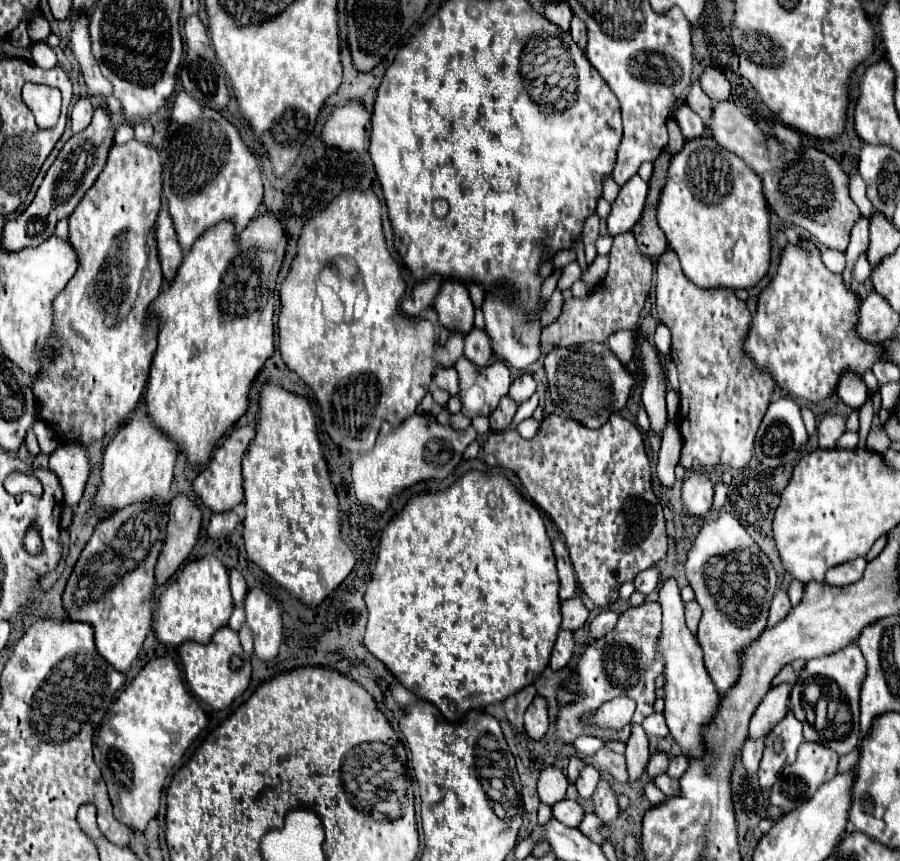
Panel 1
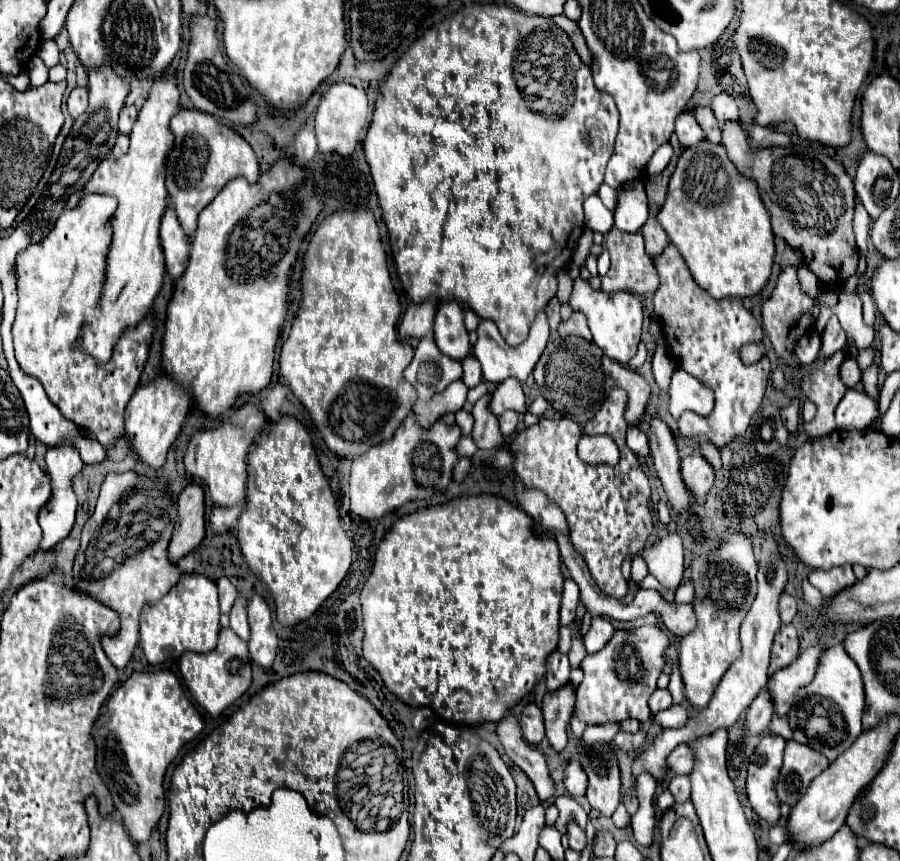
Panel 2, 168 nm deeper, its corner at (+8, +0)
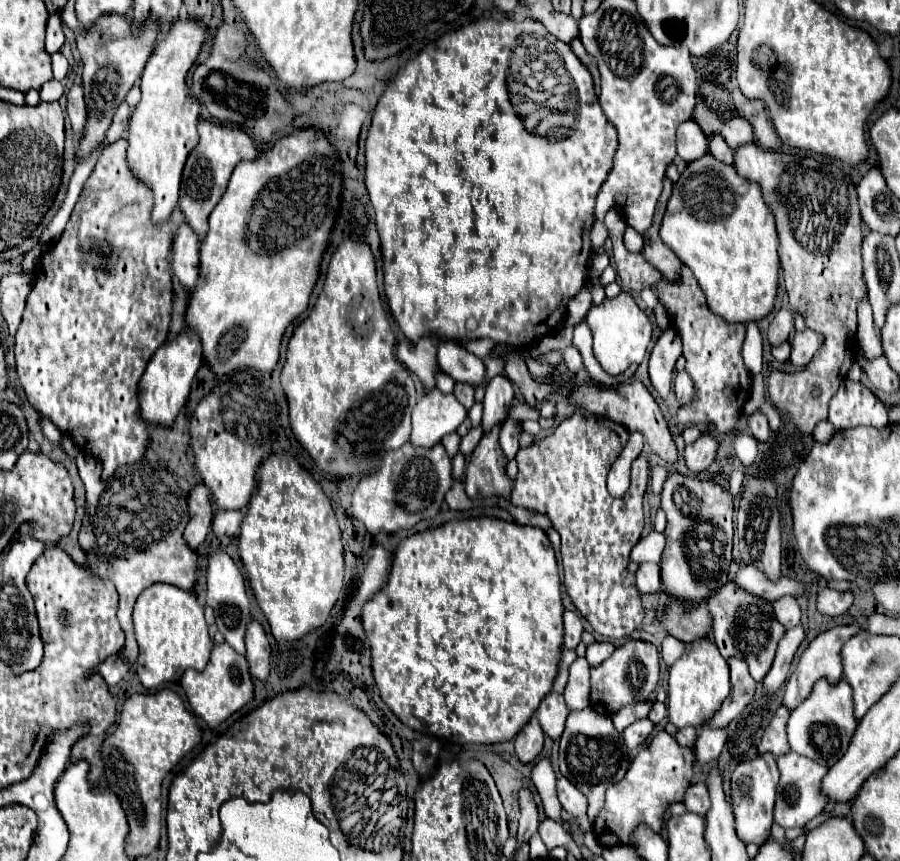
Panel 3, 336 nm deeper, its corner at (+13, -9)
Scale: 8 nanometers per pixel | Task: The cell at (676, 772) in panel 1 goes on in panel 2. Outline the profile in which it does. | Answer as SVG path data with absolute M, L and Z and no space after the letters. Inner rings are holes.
M682 744L670 754L670 772L674 774L690 774L694 768L694 752L690 746Z

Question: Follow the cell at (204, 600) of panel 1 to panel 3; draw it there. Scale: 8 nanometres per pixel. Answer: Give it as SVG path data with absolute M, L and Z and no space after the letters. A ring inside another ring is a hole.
M169 583L149 585L135 603L133 621L139 643L137 675L145 687L157 689L165 681L177 681L185 669L205 669L213 641L205 623L203 605L193 591L183 591Z

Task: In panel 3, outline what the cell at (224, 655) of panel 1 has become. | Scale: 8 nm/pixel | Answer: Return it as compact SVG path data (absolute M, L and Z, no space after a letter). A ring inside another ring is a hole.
M226 642L213 647L211 659L203 671L187 669L181 677L181 687L185 689L193 713L199 715L209 727L217 727L253 697L253 683L247 669L247 659L233 651Z

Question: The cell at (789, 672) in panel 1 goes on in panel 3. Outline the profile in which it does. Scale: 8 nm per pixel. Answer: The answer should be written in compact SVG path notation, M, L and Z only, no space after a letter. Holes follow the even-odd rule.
M727 583L717 593L713 593L713 597L709 597L709 601L705 601L705 605L715 619L713 635L715 635L715 643L719 647L721 655L725 659L729 659L729 657L745 659L753 679L761 681L769 673L777 645L779 645L781 637L785 635L785 629L777 623L777 619L773 615L771 603L765 599L753 597L749 593L743 593L733 583Z

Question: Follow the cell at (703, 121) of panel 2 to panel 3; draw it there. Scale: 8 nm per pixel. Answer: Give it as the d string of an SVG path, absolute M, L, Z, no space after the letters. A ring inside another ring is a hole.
M721 135L707 137L707 141L709 141L709 153L713 157L717 157L719 161L723 161L727 165L733 165L733 149L725 143L725 139Z

